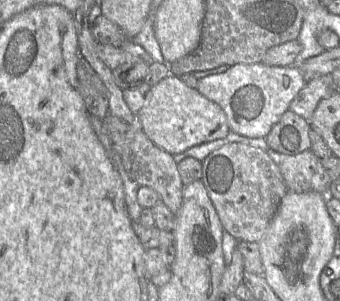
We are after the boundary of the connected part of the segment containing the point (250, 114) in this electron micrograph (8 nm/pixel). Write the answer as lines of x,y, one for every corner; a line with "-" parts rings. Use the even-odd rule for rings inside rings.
262,62
240,63
224,73
199,79
197,90
224,110
232,132
249,138
265,138
289,110
290,103
306,83
297,64
268,66

